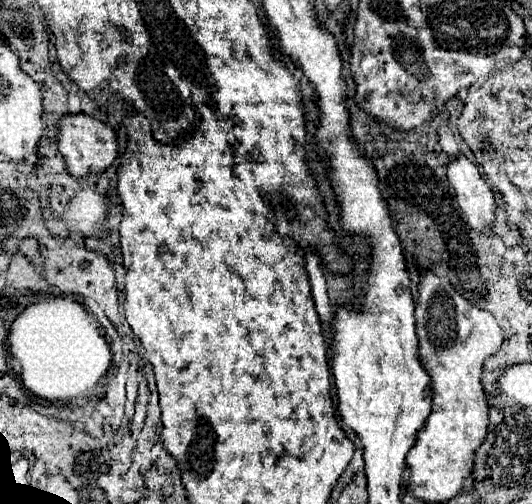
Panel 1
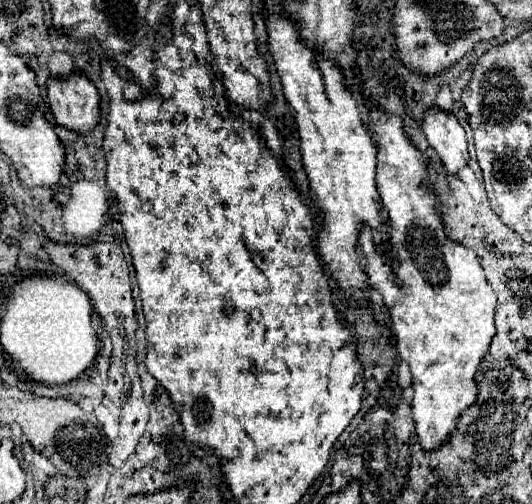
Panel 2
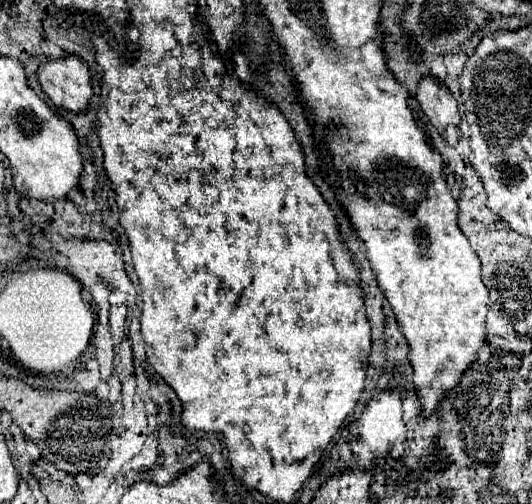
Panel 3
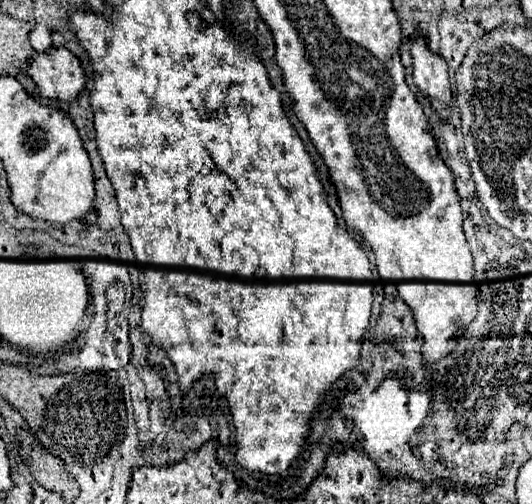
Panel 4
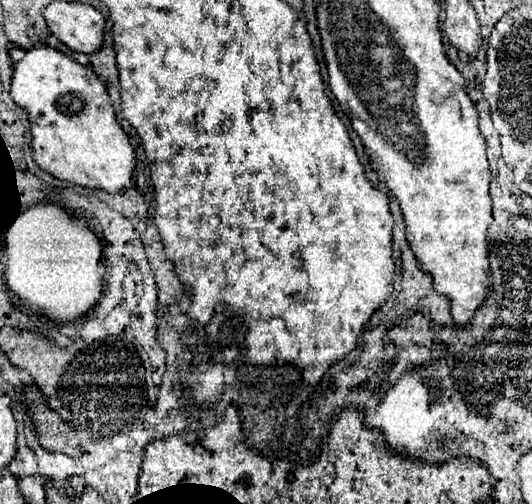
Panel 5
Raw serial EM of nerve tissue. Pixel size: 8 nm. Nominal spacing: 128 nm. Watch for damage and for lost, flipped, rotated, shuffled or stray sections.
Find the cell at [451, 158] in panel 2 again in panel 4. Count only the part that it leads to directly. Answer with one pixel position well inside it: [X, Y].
[430, 73]

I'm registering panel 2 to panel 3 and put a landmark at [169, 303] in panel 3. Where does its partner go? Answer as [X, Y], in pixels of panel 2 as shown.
[169, 303]

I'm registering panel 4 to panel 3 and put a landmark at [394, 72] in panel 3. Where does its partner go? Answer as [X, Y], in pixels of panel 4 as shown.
[394, 78]

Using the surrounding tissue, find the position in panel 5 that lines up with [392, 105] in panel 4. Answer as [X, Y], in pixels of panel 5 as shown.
[422, 81]

